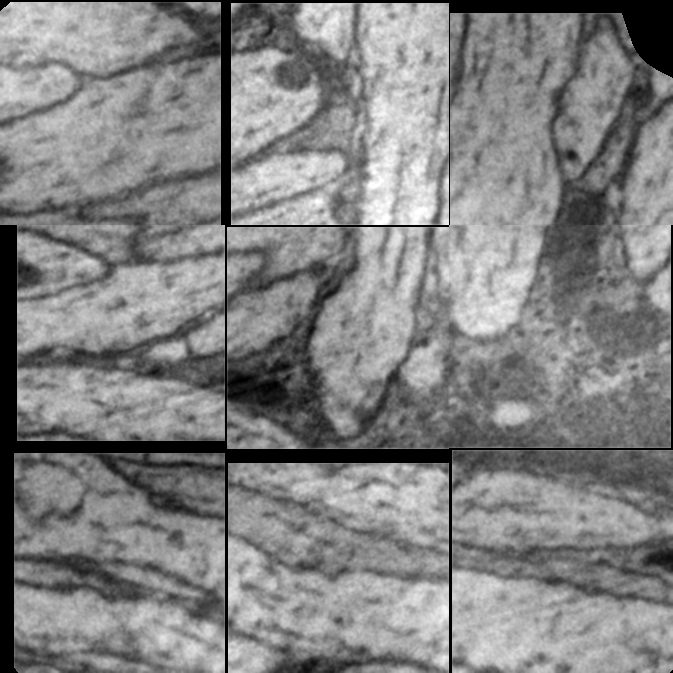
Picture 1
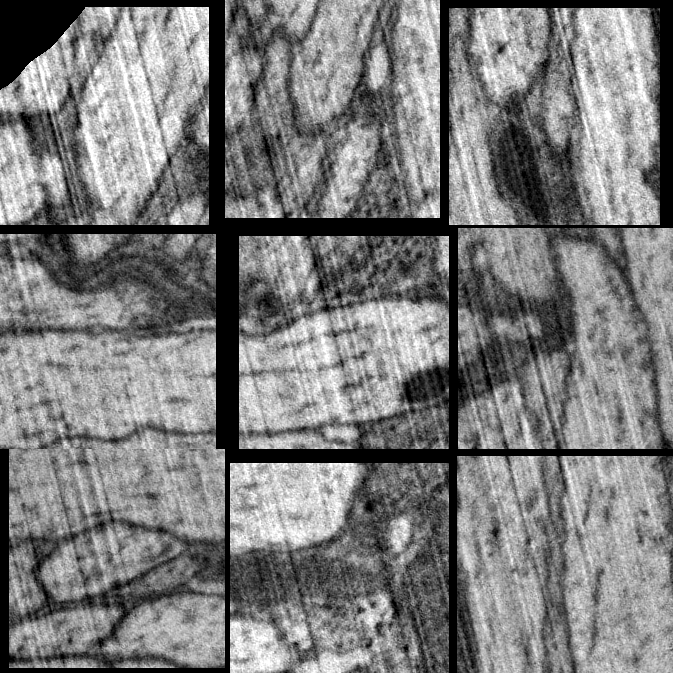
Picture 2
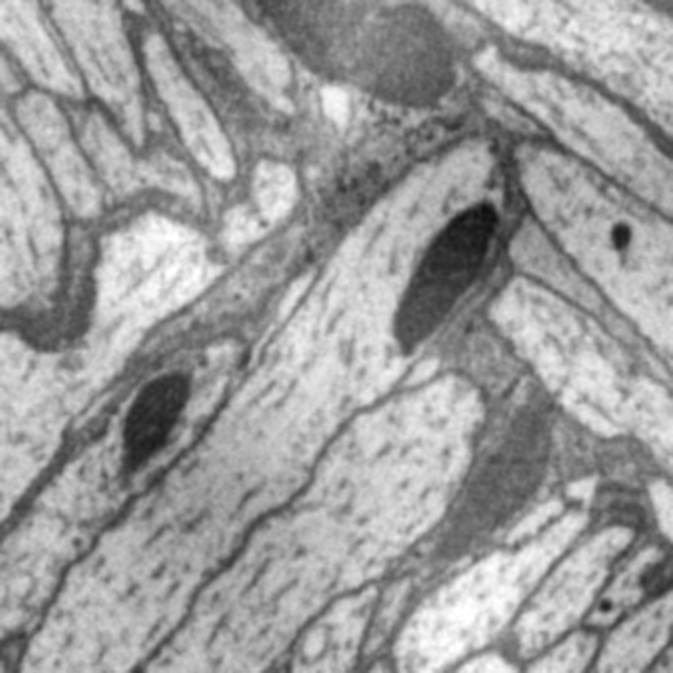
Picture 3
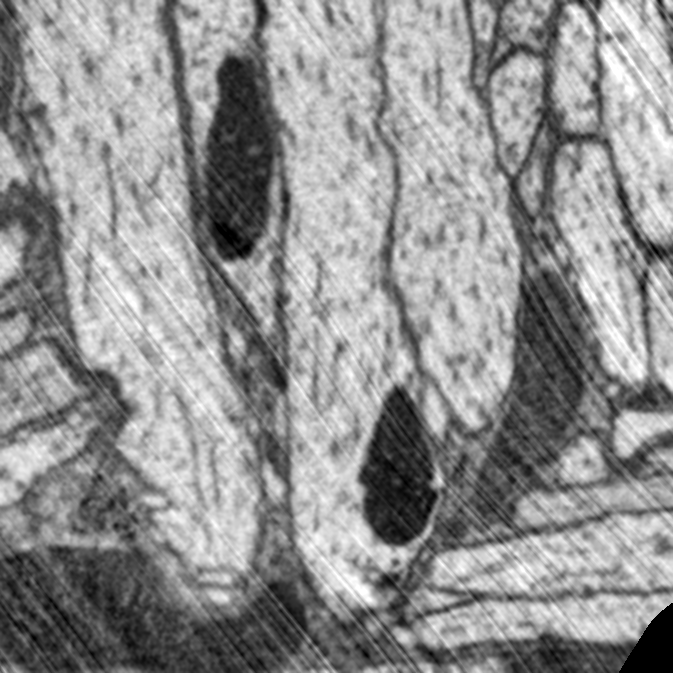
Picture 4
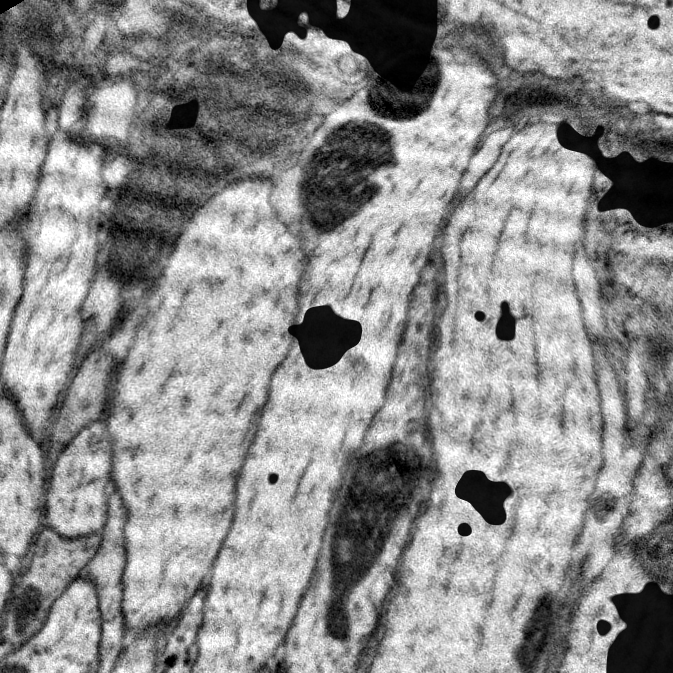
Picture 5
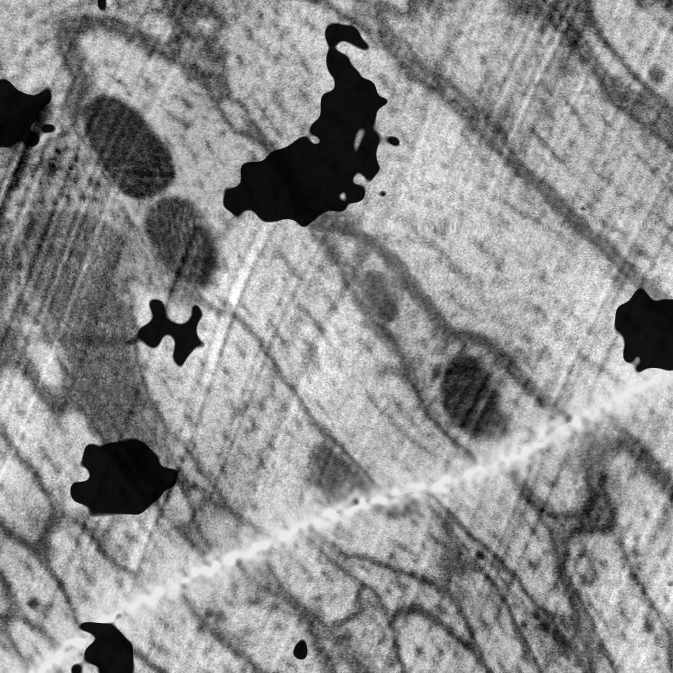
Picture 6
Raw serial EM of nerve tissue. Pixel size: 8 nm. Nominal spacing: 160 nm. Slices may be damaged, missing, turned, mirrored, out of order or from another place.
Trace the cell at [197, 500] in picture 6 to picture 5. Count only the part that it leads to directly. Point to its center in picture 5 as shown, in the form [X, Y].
[82, 408]

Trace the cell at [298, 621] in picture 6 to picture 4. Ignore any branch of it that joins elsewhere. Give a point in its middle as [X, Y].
[572, 92]

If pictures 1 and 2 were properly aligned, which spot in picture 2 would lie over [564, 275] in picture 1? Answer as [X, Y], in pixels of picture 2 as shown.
[262, 575]

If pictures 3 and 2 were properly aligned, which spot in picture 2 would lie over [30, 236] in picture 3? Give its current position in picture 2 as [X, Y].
[167, 60]

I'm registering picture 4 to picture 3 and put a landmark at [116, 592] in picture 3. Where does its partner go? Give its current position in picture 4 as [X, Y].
[308, 0]

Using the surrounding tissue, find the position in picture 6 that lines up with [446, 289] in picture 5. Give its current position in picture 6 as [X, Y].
[374, 251]

